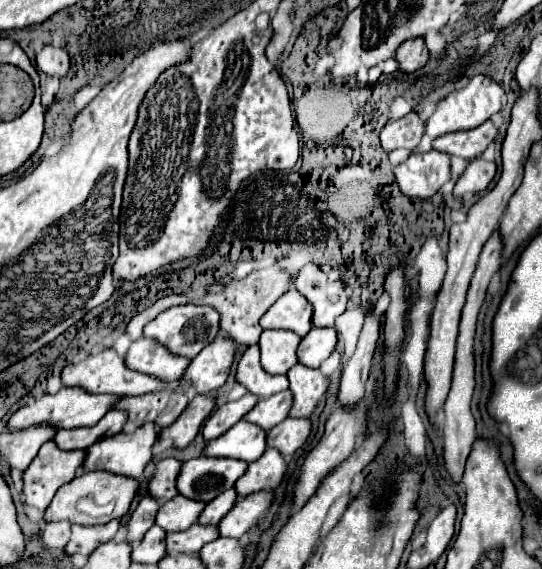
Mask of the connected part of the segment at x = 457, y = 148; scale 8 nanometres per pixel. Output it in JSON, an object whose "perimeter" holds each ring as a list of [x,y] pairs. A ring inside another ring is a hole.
{"perimeter":[[[486,121],[484,125],[470,129],[468,133],[450,133],[444,137],[434,139],[432,147],[436,151],[448,153],[448,155],[458,155],[464,159],[476,159],[480,153],[484,153],[484,149],[494,141],[496,137],[496,129],[490,121]]]}

